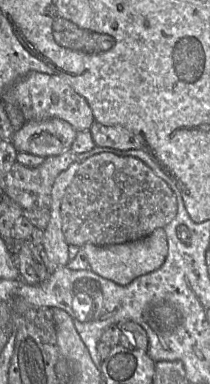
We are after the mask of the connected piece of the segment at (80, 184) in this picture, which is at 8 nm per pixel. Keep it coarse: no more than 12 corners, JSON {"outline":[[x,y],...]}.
{"outline":[[133,156],[81,162],[62,198],[69,246],[139,240],[177,214]]}

